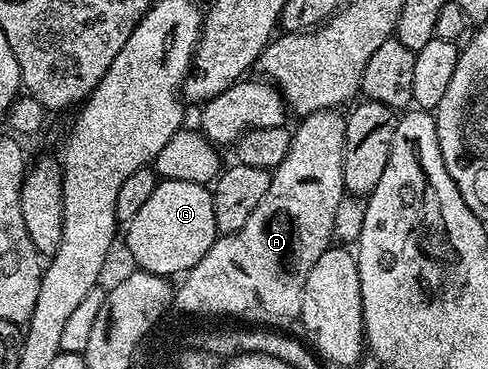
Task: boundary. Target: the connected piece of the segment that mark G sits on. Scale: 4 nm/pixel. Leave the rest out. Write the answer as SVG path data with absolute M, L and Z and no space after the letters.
M188 180L159 181L152 196L148 196L140 212L125 227L124 238L125 234L126 246L137 269L163 276L185 275L219 237L213 193L206 186L188 184Z

